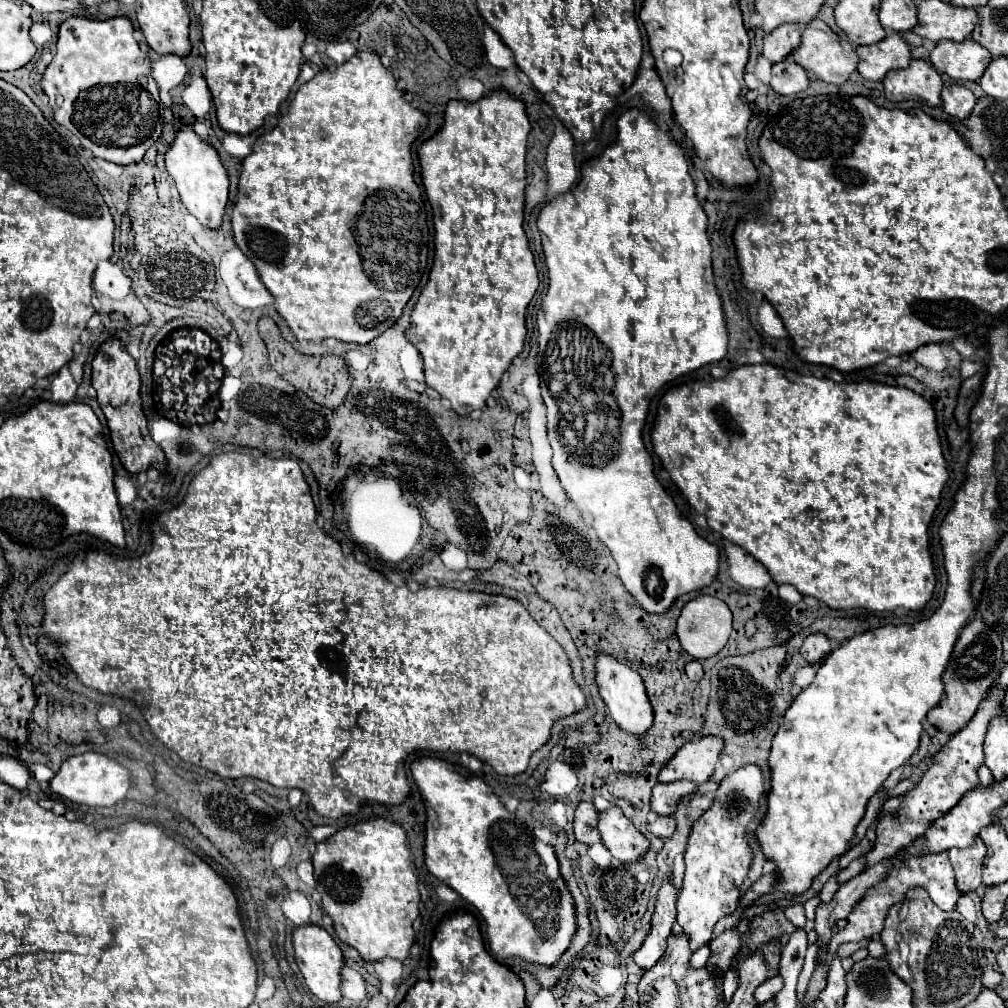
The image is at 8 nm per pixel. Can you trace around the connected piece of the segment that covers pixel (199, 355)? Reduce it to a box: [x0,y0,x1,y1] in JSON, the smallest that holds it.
[153,328,223,426]

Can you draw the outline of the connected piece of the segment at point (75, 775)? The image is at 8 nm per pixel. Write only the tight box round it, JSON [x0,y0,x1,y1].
[51,752,131,806]

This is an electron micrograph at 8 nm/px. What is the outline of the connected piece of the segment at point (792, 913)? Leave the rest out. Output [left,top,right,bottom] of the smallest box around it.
[785,904,805,928]

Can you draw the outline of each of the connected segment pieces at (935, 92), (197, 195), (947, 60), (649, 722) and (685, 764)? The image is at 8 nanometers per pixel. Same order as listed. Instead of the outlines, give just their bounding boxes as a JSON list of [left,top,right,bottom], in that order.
[[885,60,941,106],[165,126,229,230],[929,38,991,82],[597,654,653,736],[659,736,725,784]]

